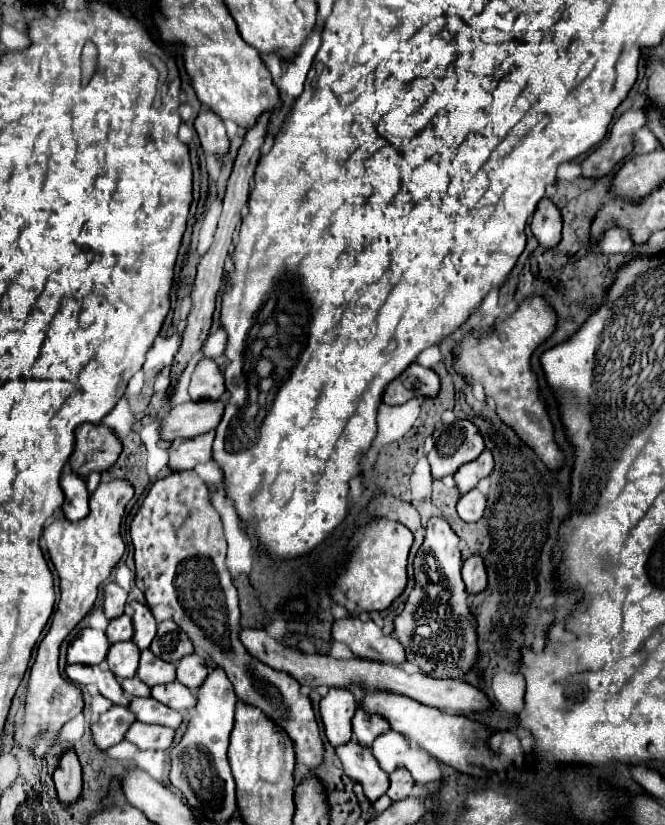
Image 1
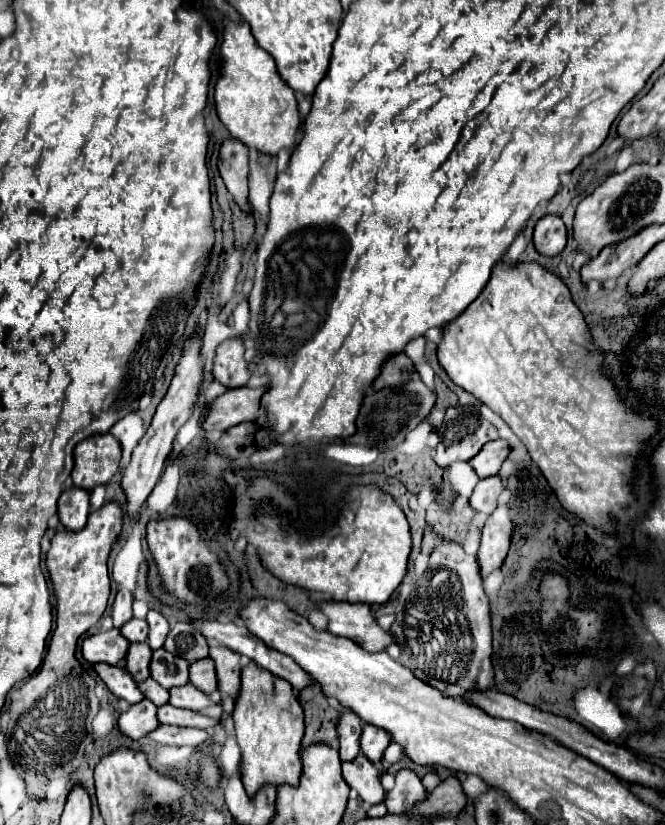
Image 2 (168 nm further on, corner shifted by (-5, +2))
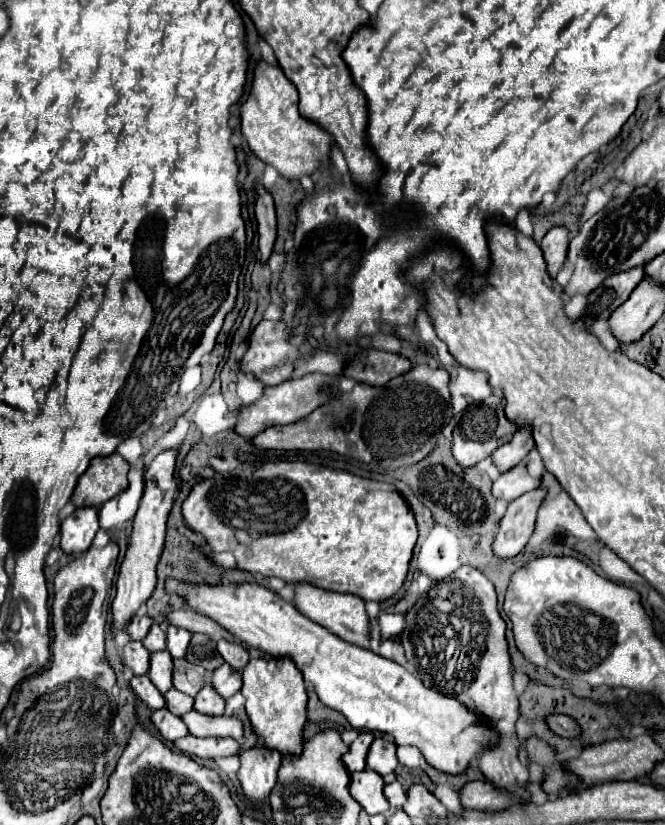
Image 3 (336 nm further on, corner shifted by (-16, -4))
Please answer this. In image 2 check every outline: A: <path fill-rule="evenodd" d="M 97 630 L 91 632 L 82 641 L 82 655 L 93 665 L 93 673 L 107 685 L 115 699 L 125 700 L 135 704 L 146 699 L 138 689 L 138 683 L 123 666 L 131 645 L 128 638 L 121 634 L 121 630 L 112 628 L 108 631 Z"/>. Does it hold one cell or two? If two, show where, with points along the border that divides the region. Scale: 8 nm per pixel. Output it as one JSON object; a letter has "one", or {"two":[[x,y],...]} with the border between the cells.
{"A":{"two":[[93,665],[96,662],[122,665]]}}

